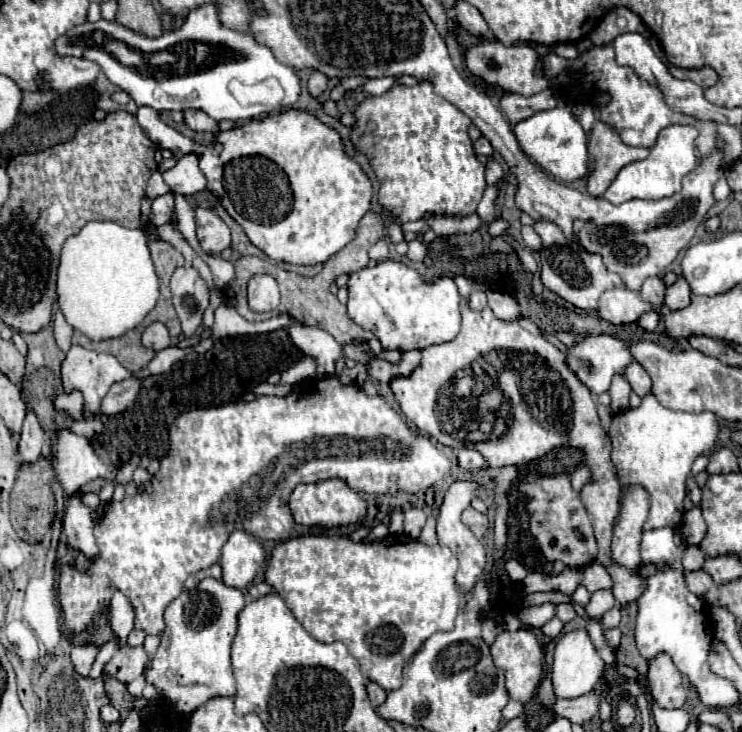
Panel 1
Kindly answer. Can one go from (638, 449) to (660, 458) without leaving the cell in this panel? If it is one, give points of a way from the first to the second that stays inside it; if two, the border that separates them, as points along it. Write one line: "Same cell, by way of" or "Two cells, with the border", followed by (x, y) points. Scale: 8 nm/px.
Same cell, by way of (649, 454)

